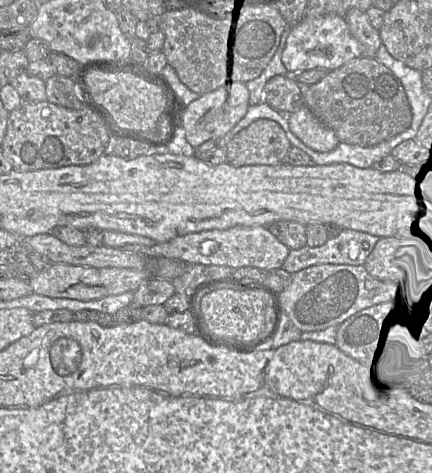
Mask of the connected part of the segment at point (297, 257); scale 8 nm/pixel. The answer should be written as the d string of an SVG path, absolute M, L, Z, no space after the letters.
M343 230L320 247L304 247L291 250L283 269L295 274L303 269L323 265L366 266L379 238L371 235Z

